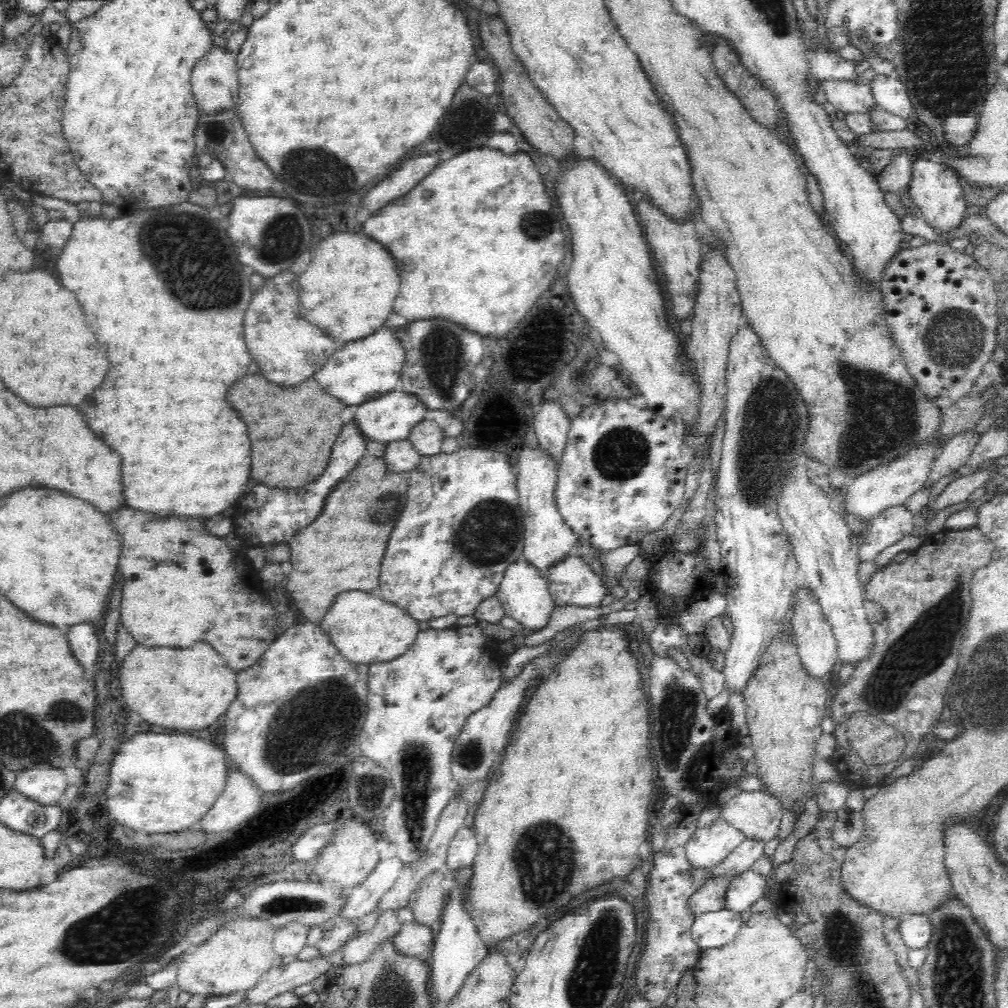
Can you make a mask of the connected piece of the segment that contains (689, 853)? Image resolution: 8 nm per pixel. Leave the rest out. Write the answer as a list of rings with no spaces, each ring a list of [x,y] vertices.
[[[718,816],[709,826],[696,829],[686,844],[686,858],[694,867],[714,869],[744,839],[740,829]]]

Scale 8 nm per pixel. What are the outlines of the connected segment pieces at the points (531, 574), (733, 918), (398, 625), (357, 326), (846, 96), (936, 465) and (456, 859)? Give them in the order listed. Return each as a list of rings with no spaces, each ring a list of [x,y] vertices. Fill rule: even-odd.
[[[520,557],[504,572],[504,578],[496,592],[496,597],[504,607],[505,616],[534,633],[541,631],[550,622],[550,614],[555,607],[554,600],[549,593],[547,579],[530,566],[524,557]]]
[[[724,907],[699,914],[691,927],[691,935],[694,942],[705,951],[732,942],[742,925],[740,913]]]
[[[354,590],[336,596],[334,604],[330,605],[319,626],[345,660],[368,666],[402,656],[416,641],[420,632],[418,622],[412,620],[401,608],[382,600],[379,594],[376,596],[376,590],[370,594]]]
[[[342,232],[326,238],[318,246],[312,264],[299,276],[299,286],[301,291],[318,292],[323,298],[326,296],[322,304],[316,305],[318,308],[302,309],[302,315],[314,326],[320,326],[320,330],[338,320],[342,326],[336,326],[336,332],[328,332],[328,336],[343,346],[366,338],[384,326],[400,290],[400,276],[394,270],[392,258],[380,244],[364,236]]]
[[[828,80],[818,83],[818,92],[826,96],[835,110],[845,114],[872,114],[879,108],[872,85],[862,84],[856,80]]]
[[[976,431],[964,432],[950,438],[946,444],[935,454],[929,468],[927,479],[924,481],[924,488],[934,486],[944,476],[952,474],[956,468],[960,468],[974,452],[974,448],[980,440],[980,433]]]
[[[464,826],[452,837],[446,851],[445,866],[458,871],[468,868],[477,854],[477,840],[472,828]]]

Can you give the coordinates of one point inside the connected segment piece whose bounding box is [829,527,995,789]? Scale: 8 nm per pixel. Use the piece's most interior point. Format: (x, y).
(926, 598)

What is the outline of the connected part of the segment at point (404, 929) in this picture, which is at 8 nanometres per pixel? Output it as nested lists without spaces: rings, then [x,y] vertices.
[[[420,922],[405,923],[394,936],[396,949],[408,956],[427,960],[433,950],[434,931]]]

